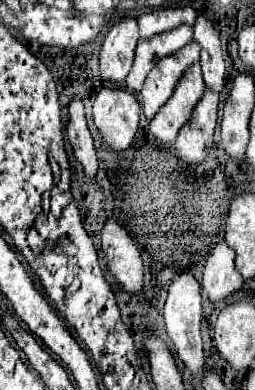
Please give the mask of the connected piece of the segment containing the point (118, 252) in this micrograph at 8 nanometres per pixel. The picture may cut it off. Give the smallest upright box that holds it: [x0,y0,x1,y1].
[102,219,144,295]

